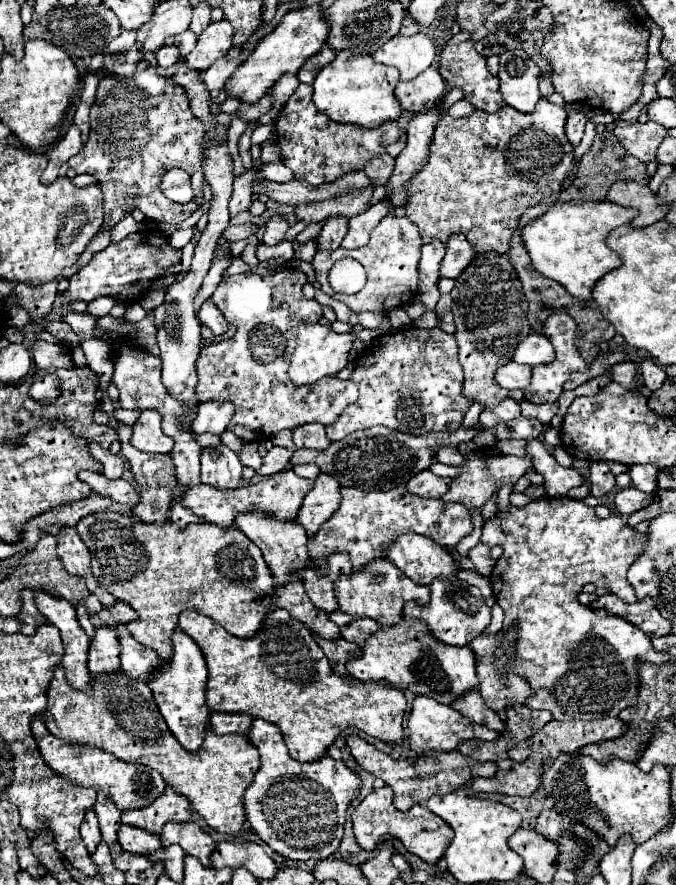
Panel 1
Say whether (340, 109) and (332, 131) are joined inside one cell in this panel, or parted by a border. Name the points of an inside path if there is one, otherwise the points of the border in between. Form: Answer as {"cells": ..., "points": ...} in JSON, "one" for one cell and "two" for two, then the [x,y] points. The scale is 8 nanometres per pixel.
{"cells":"two","points":[[312,84],[312,100],[315,107],[325,112],[334,122],[359,124],[366,128],[375,128],[382,124],[383,121],[397,119]]}

